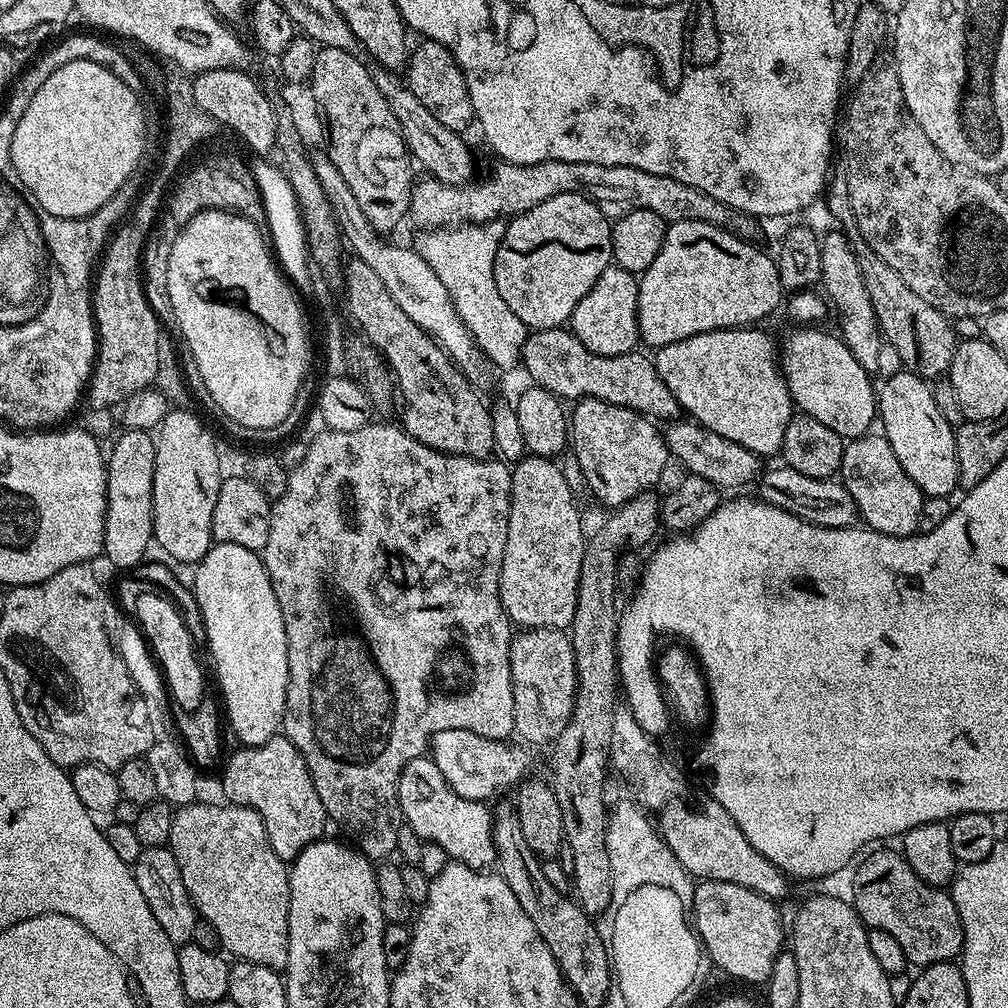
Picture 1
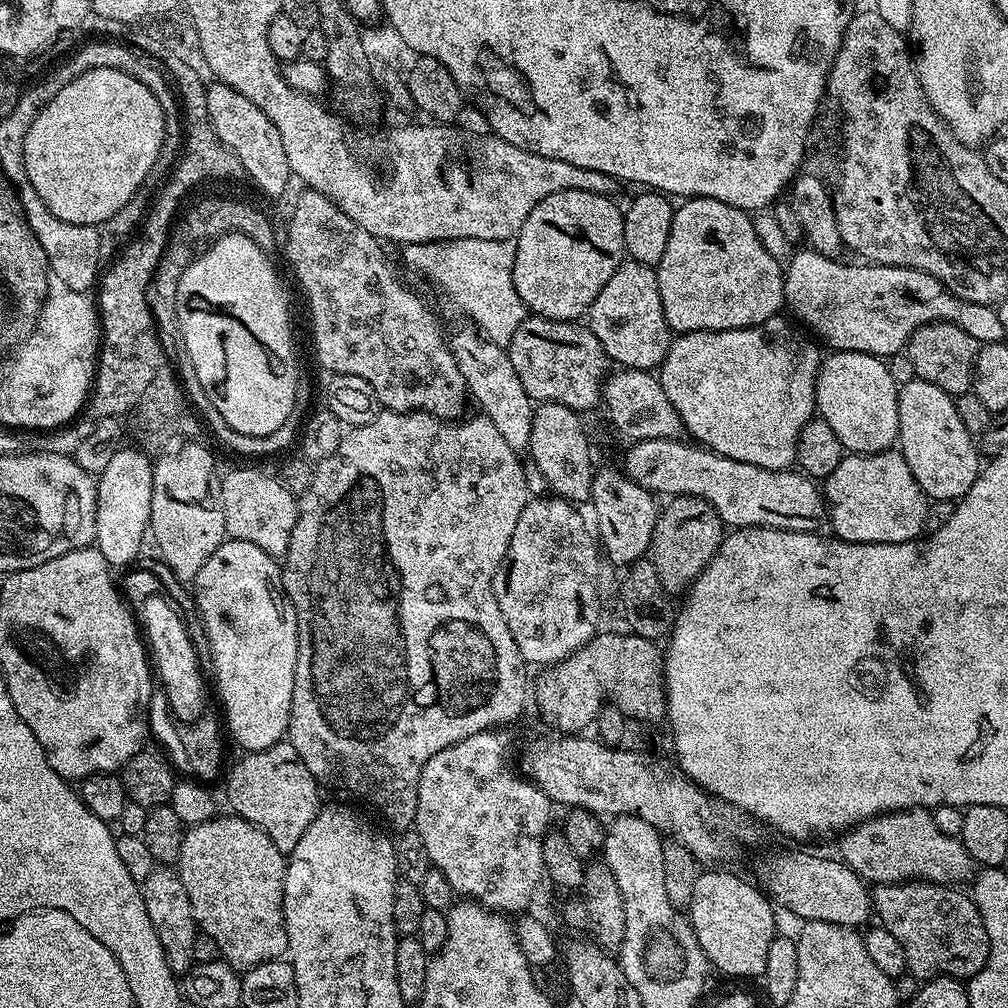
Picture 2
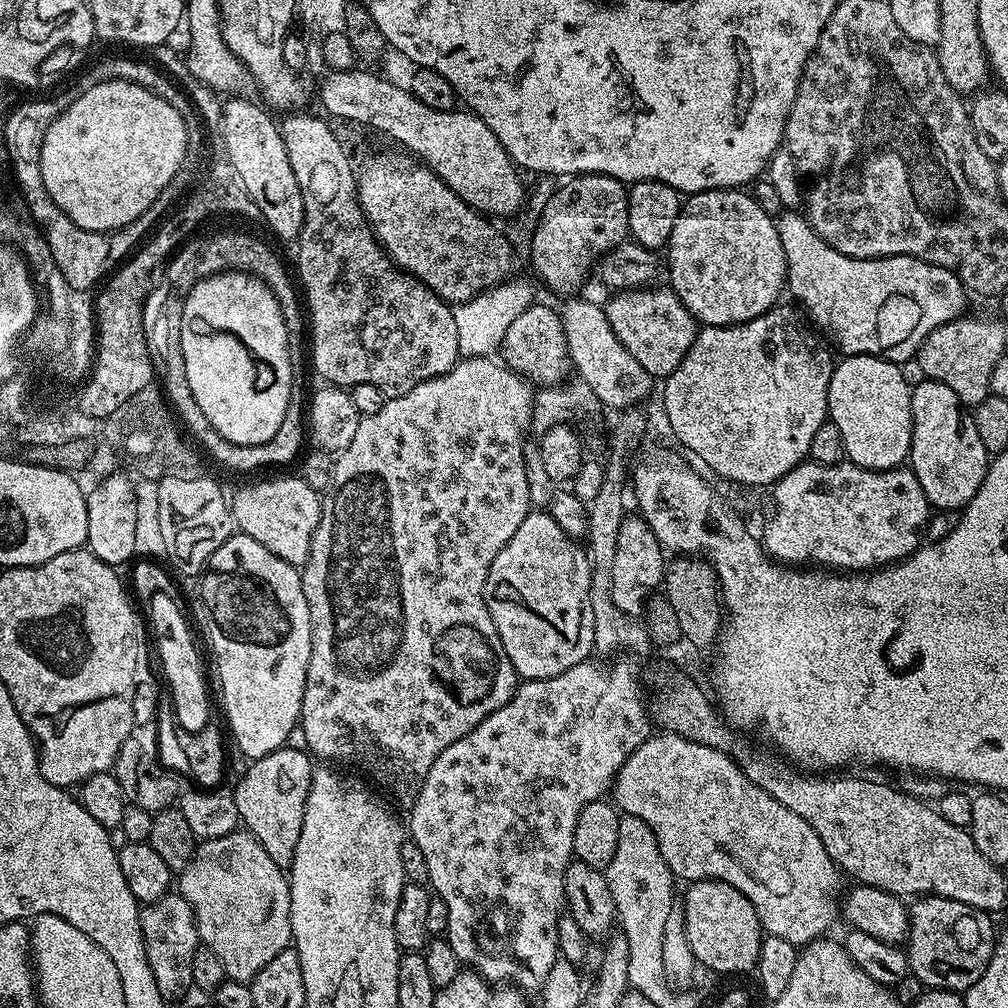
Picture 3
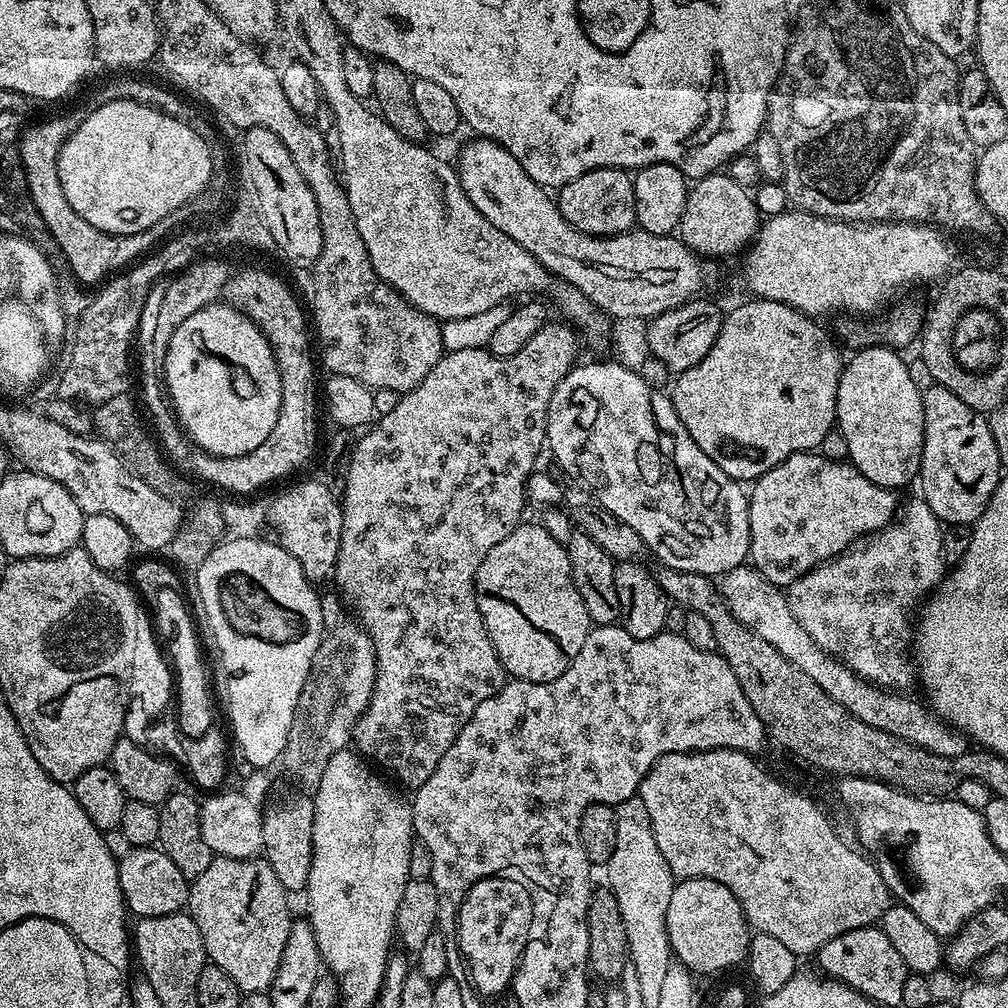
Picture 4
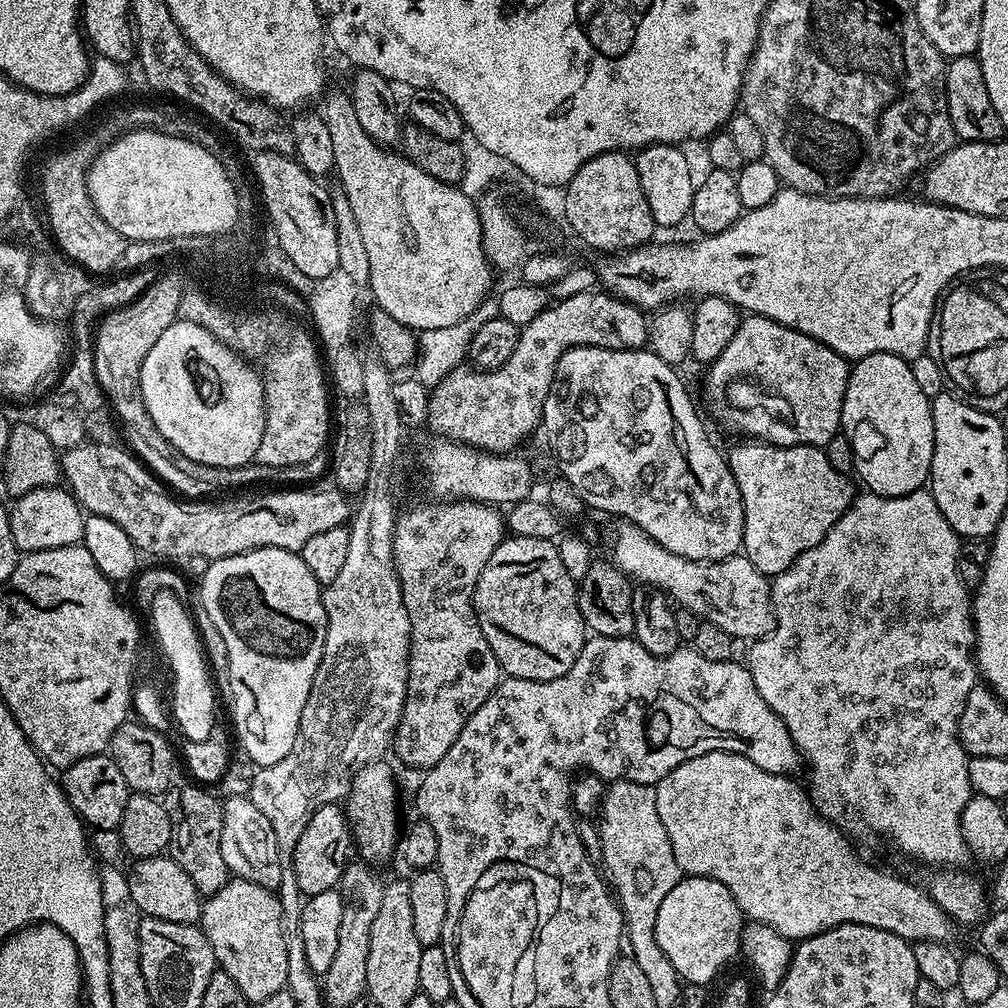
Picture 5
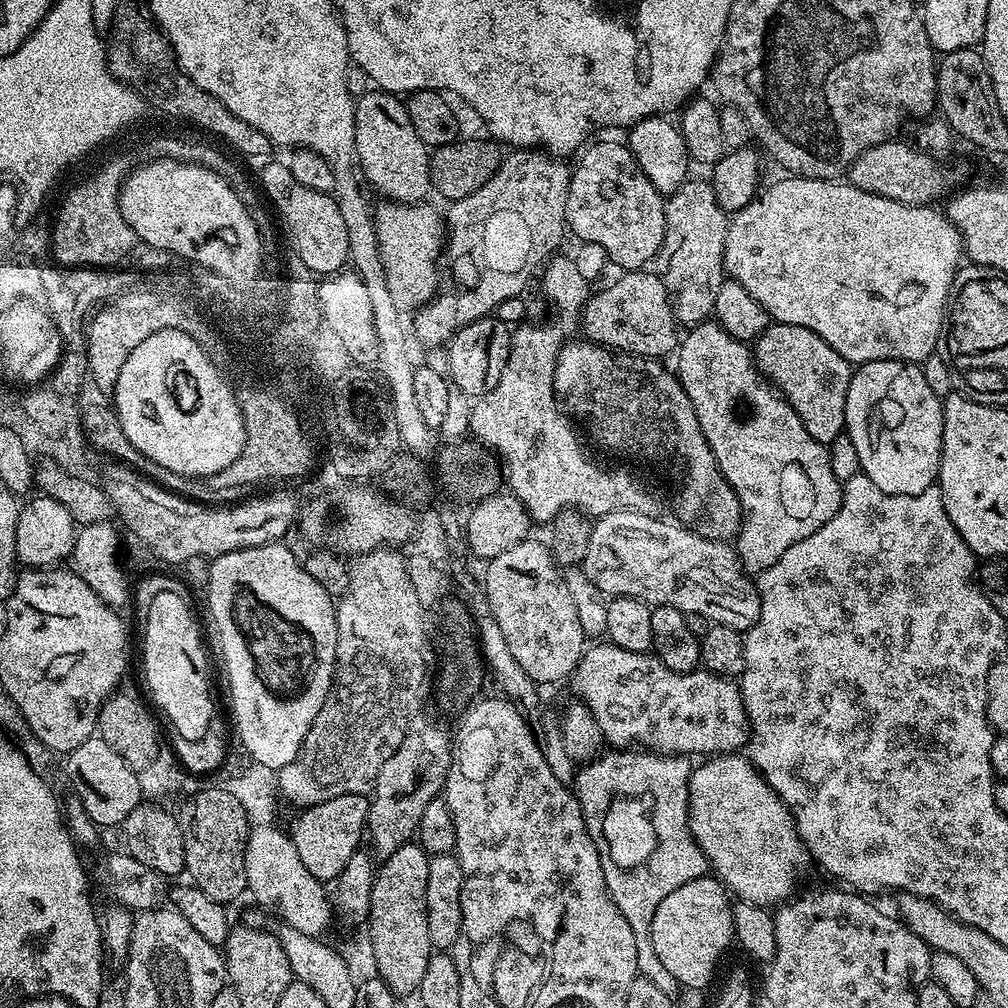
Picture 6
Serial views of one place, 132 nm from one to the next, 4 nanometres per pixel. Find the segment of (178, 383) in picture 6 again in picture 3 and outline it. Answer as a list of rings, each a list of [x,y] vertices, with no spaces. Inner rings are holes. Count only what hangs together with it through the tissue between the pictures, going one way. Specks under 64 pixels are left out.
[[[219,272],[213,276],[206,277],[188,292],[184,300],[184,309],[181,316],[181,344],[182,357],[186,366],[186,380],[190,384],[191,393],[198,402],[199,409],[206,414],[206,419],[222,438],[230,442],[240,444],[266,443],[268,439],[274,438],[278,428],[282,424],[283,415],[286,414],[287,406],[291,400],[288,399],[288,391],[294,387],[292,381],[292,356],[288,353],[288,336],[290,330],[284,321],[284,315],[280,309],[276,295],[260,281],[259,276],[250,276],[246,272]]]

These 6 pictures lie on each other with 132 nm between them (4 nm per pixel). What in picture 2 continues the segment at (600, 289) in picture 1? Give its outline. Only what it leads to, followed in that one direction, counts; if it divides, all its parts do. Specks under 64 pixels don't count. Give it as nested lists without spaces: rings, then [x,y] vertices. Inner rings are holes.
[[[625,258],[622,261],[610,282],[598,290],[598,298],[594,298],[587,310],[586,323],[598,342],[602,342],[609,361],[616,363],[617,360],[620,368],[659,369],[674,339],[662,310],[655,267],[642,260]]]

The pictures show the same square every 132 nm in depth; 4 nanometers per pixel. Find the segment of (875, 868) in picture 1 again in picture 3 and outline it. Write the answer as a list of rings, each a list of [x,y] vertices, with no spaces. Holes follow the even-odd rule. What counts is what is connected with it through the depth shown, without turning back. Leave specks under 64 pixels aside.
[[[921,896],[916,905],[908,908],[908,939],[906,951],[908,967],[911,975],[917,976],[924,983],[925,989],[945,988],[961,994],[967,992],[978,978],[984,976],[986,966],[992,960],[992,951],[996,948],[997,929],[992,929],[993,917],[987,912],[980,912],[974,906],[966,906],[962,902],[954,902],[941,896]]]

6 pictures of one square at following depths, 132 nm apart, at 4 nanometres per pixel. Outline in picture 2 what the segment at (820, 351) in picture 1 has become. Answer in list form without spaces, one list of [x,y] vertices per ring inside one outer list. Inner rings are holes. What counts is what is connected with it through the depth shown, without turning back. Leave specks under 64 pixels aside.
[[[861,352],[825,355],[816,375],[816,412],[849,453],[886,452],[897,443],[898,386],[881,357]]]

